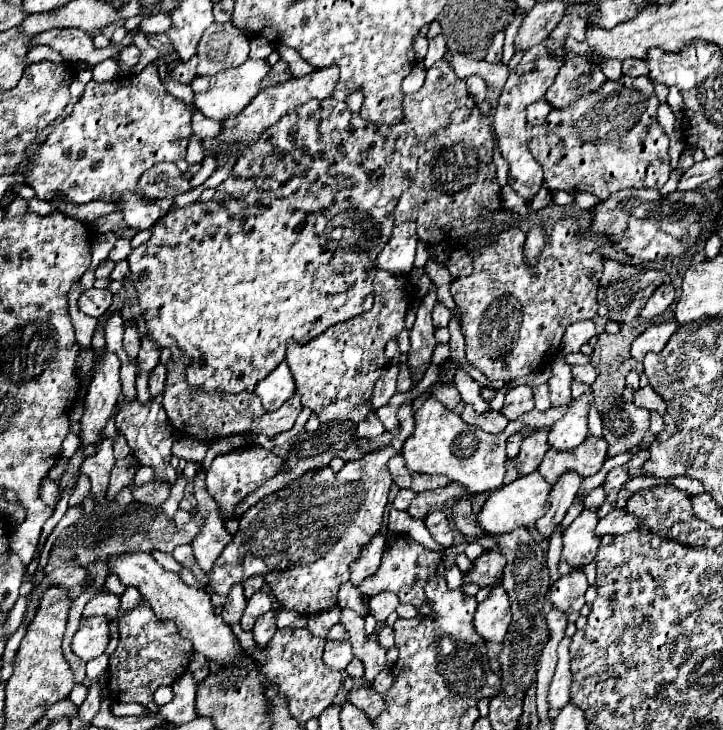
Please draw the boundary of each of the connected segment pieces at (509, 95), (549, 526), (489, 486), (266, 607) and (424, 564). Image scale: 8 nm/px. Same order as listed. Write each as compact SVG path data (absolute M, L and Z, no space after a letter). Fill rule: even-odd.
M552 37L544 39L544 43L538 43L536 47L528 49L522 61L510 71L510 77L502 89L502 95L498 99L498 107L494 113L494 133L496 141L500 147L502 157L508 161L510 171L508 171L508 185L524 199L530 201L540 185L542 185L542 167L532 159L532 153L528 151L528 137L526 137L526 107L538 99L544 97L546 89L554 83L556 71L562 65L562 59L566 55L564 43L556 41Z
M566 471L554 483L552 493L550 493L550 509L536 523L536 527L538 527L538 531L540 531L542 537L550 537L552 531L554 531L554 527L562 521L562 517L566 515L568 507L572 505L574 497L578 493L580 481L582 481L582 477L576 471Z
M428 397L422 407L414 413L414 433L406 439L402 447L402 455L406 461L406 467L416 473L428 473L428 475L446 475L452 481L462 483L470 493L494 493L502 487L504 475L506 475L506 441L510 435L520 433L524 429L534 427L552 427L562 415L574 405L574 401L550 407L548 411L530 411L520 415L516 421L510 421L508 427L494 435L486 433L474 425L464 423L454 411L450 411L440 401Z
M258 591L256 595L252 595L252 599L248 601L246 611L244 611L244 615L242 615L242 621L240 621L242 629L244 629L244 631L250 631L252 625L254 625L254 621L256 621L260 615L264 615L266 611L270 611L270 609L272 609L272 599L270 599L268 593Z
M396 535L396 539L384 551L378 571L374 575L366 577L358 585L358 589L366 597L374 597L374 595L378 595L382 591L392 591L392 593L396 593L400 597L400 603L410 603L410 605L414 605L418 609L420 615L428 615L432 609L430 609L430 603L426 599L424 585L428 583L430 575L436 575L436 569L440 567L440 563L442 563L442 555L440 553L418 545L408 535Z

